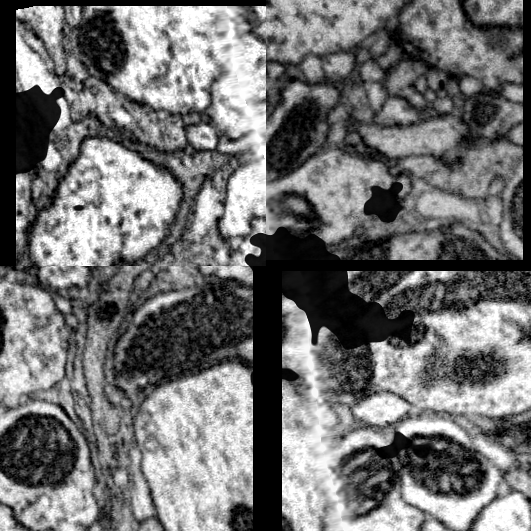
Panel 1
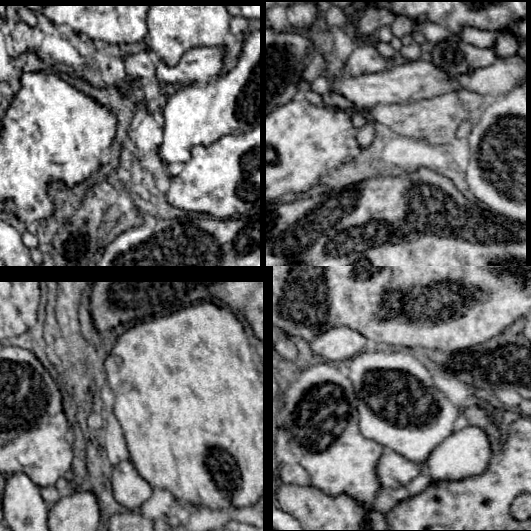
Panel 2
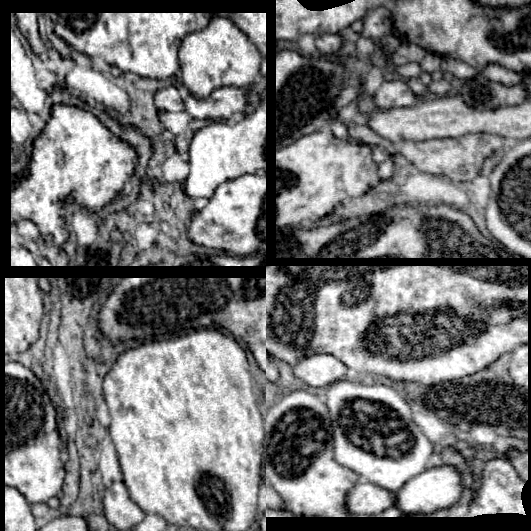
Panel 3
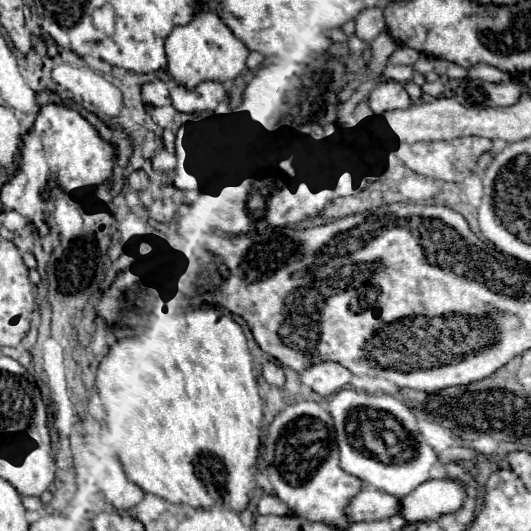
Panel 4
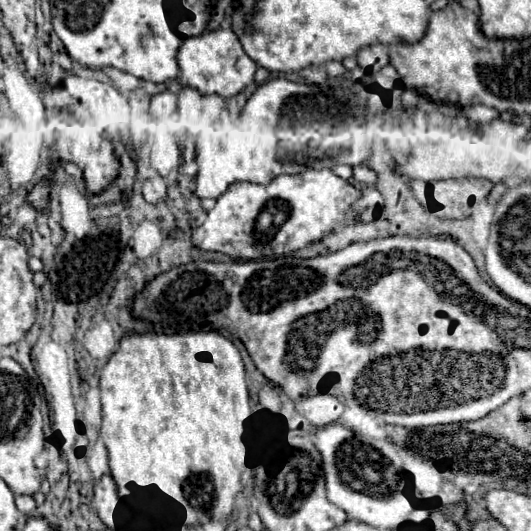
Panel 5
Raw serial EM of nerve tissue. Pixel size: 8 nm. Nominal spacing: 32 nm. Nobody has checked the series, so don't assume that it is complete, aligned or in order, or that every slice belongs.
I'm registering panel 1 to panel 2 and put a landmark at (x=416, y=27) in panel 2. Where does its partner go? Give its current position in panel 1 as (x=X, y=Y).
(x=451, y=79)

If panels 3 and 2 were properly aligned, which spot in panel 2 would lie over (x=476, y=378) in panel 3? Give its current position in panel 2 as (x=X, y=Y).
(x=494, y=341)

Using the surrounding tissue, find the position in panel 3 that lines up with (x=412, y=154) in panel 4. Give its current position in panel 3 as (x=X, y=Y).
(x=419, y=152)

